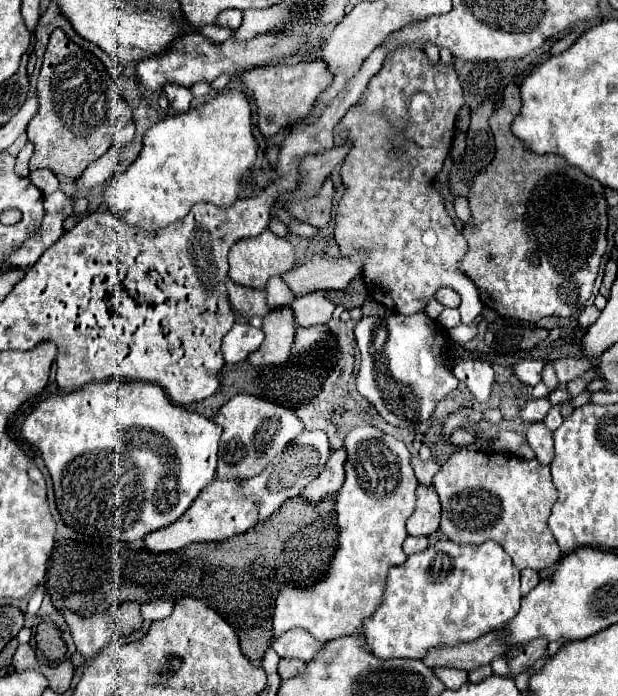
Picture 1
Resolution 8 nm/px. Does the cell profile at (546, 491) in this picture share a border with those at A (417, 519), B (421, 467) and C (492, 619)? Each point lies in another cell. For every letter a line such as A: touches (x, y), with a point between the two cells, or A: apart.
A: touches (440, 506)
B: touches (435, 475)
C: touches (486, 541)

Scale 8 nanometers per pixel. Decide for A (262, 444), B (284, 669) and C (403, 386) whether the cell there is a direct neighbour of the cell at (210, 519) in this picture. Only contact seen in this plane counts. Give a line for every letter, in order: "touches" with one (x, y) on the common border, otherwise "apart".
A: touches (230, 478)
B: apart
C: apart

